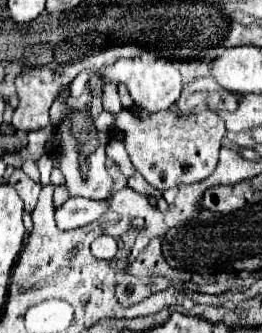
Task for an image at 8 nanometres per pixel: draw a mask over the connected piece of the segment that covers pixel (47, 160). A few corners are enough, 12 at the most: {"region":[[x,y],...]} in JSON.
{"region":[[44,154],[38,161],[42,185],[49,185],[54,159]]}

